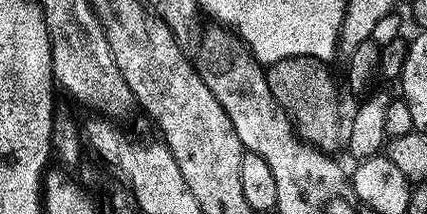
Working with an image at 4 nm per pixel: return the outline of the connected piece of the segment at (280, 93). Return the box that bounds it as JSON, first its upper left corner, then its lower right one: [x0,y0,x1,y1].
[265,56,348,155]

